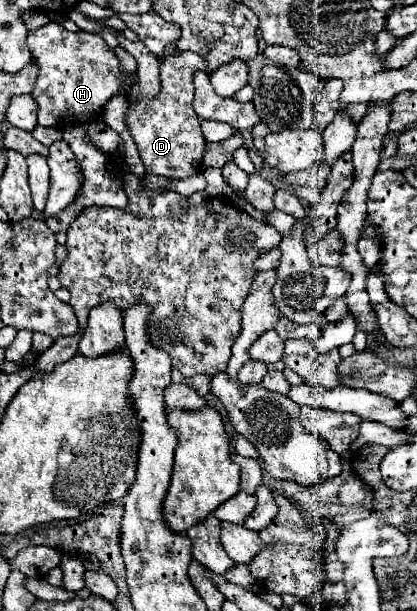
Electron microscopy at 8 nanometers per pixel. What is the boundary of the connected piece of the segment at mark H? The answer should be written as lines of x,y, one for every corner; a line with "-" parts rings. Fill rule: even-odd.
54,21
28,33
28,49
30,49
36,65
40,65
40,77
36,77
32,97
38,103
38,123
46,125
46,127
56,127
60,131
66,131
72,127
72,123
92,121
94,117
98,117
102,113
112,95
119,92
128,94
130,85
136,81
136,72
126,75
121,68
118,68
120,67
118,58
108,49
106,41
100,35
86,33
86,31
70,33

